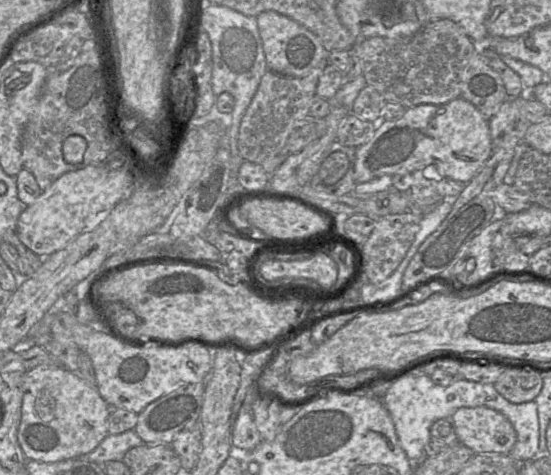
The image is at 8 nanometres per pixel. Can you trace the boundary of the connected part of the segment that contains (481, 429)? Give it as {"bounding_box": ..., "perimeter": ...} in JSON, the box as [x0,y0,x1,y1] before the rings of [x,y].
{"bounding_box":[450,407,517,454],"perimeter":[[[462,407],[450,418],[458,441],[475,454],[509,454],[517,441],[511,422],[488,407]]]}

